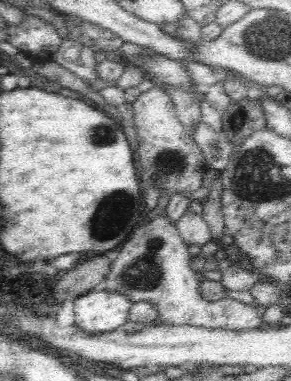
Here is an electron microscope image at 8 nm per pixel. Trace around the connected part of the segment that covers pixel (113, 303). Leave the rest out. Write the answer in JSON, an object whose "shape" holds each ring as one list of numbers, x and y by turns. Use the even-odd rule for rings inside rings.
{"shape":[[94,289,81,295,79,298,74,300,74,323,75,327,79,329,79,331,83,331,83,333,89,333,89,335,96,335,97,333,108,333,112,330,117,330,117,328,121,327,122,324,128,321,128,314,131,308,131,303,129,303,129,299,127,297,115,293,115,291,105,291,99,290,96,292]]}

